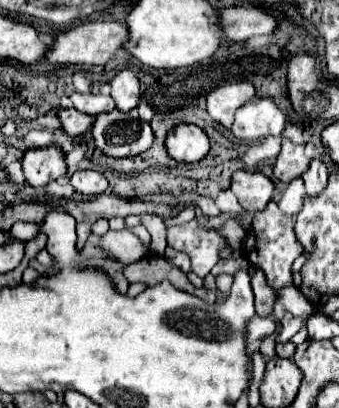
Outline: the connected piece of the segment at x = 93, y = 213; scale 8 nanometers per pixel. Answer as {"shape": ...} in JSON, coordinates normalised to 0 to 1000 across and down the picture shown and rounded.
{"shape":[[[153,475],[136,480],[94,480],[77,485],[77,495],[106,495],[106,500],[130,500],[142,510],[183,510],[195,515],[206,529],[224,534],[224,569],[230,569],[230,603],[242,608],[265,578],[265,559],[283,539],[313,534],[324,539],[330,529],[383,529],[383,525],[466,525],[478,534],[501,534],[507,525],[531,520],[549,500],[525,500],[525,505],[501,505],[501,500],[437,500],[437,495],[407,495],[407,490],[372,490],[354,485],[342,475],[295,475],[289,485],[265,485],[248,495],[224,495],[224,490],[195,490],[195,485],[165,485]]]}

